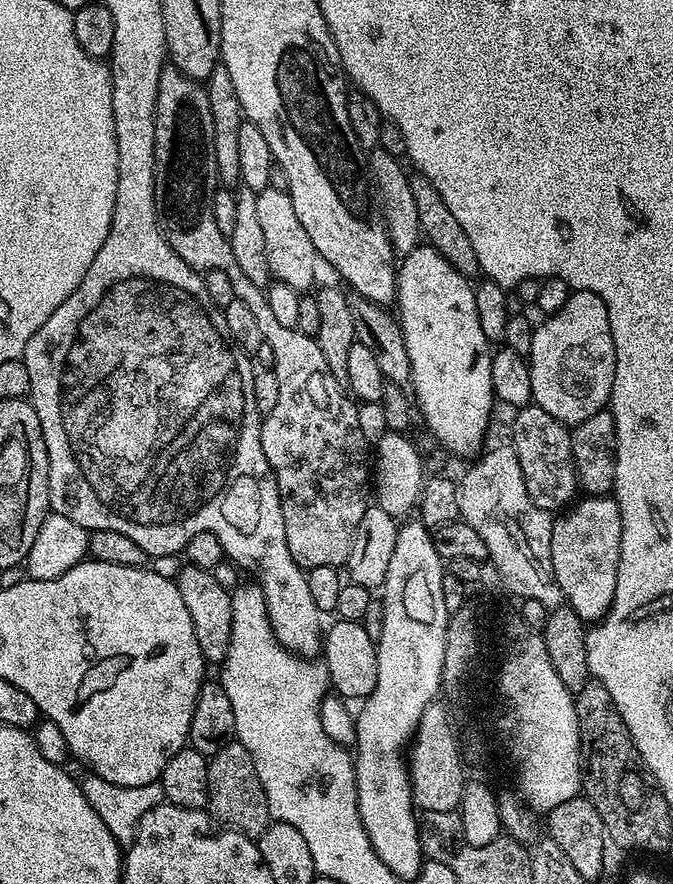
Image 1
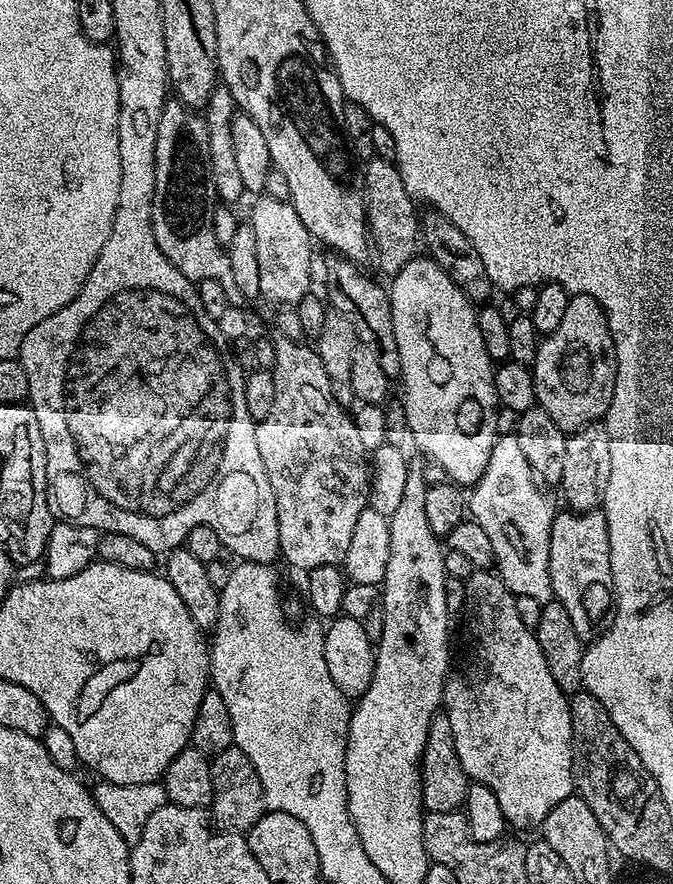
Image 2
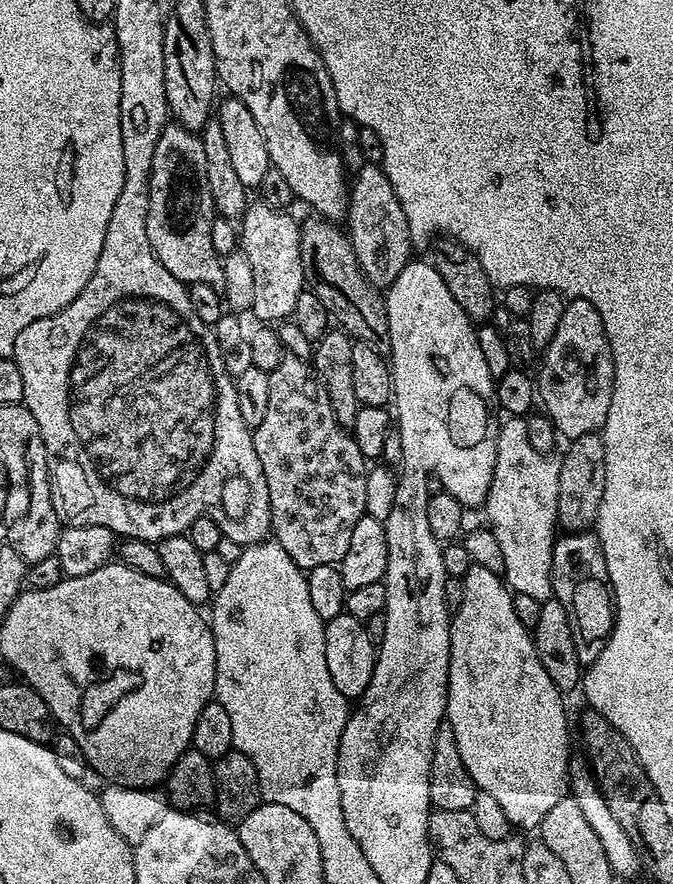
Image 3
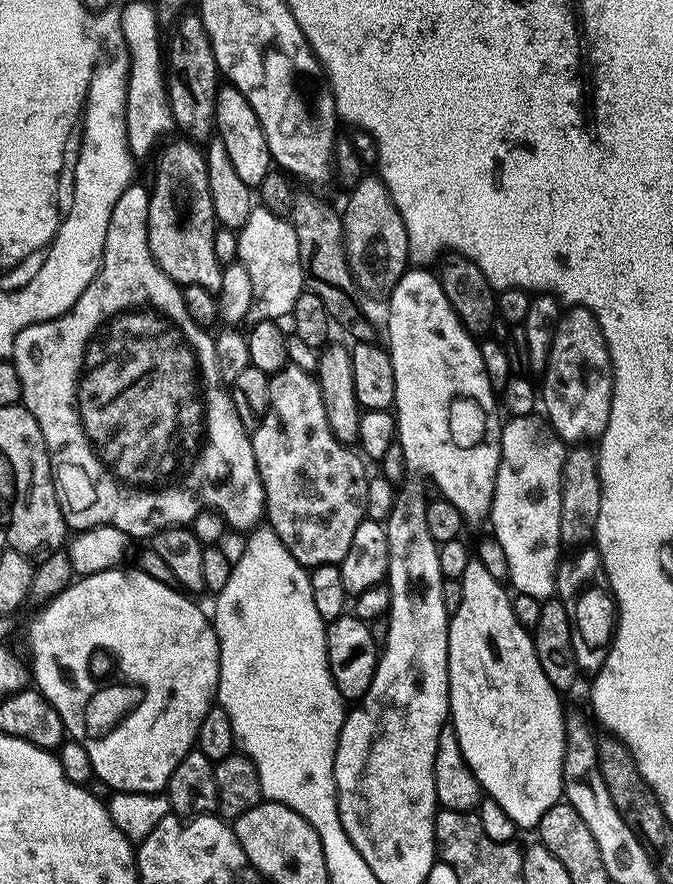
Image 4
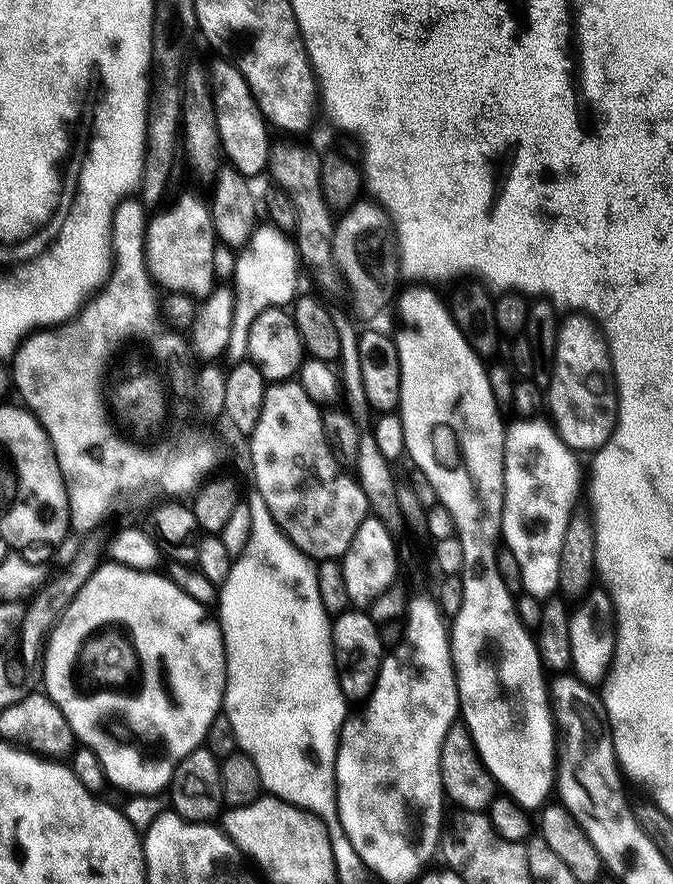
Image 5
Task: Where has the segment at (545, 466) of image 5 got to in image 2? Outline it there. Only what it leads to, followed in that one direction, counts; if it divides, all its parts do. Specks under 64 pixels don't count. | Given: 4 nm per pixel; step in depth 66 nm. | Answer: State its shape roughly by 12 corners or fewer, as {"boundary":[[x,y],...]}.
{"boundary":[[516,435],[467,501],[516,597],[553,599],[556,506]]}

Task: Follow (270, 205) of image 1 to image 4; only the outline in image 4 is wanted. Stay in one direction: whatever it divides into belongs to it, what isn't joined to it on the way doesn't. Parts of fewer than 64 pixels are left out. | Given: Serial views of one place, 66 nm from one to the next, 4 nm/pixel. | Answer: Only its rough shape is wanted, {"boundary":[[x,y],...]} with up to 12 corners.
{"boundary":[[253,207],[238,230],[249,325],[287,317],[306,291],[291,219]]}

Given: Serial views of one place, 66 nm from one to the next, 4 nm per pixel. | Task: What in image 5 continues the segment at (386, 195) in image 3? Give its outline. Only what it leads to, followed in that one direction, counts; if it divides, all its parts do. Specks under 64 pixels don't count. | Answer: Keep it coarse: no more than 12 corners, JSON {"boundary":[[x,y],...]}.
{"boundary":[[360,198],[334,230],[336,265],[360,316],[398,295],[392,220]]}

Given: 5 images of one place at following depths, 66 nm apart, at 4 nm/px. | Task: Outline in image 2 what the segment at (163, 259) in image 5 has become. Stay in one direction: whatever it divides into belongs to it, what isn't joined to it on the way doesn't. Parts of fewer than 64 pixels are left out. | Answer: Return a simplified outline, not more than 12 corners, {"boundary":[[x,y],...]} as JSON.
{"boundary":[[172,98],[158,122],[152,229],[193,282],[237,295],[214,238],[203,115]]}

